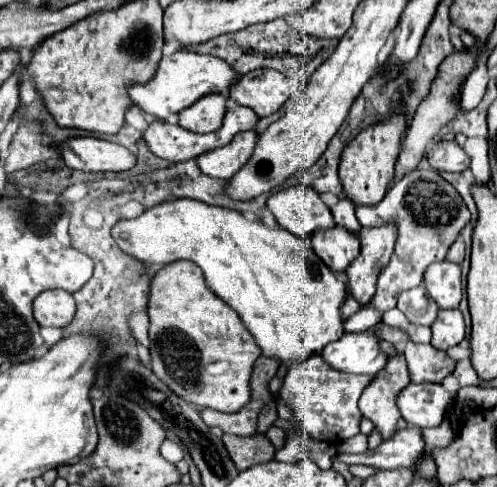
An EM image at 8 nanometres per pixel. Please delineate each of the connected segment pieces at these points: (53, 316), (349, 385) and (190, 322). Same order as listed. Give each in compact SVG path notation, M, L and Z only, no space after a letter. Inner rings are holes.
M64 289L44 291L34 299L34 319L42 327L66 327L72 321L74 311L74 297Z
M310 355L306 361L296 363L288 369L280 397L294 409L294 427L304 429L314 439L334 443L354 437L360 431L358 425L362 413L358 409L358 399L370 379L370 375L340 375L338 371L332 371L320 359L320 355Z
M174 261L162 267L154 275L150 283L148 315L150 315L148 337L150 337L152 369L156 371L158 379L168 383L168 387L176 391L176 395L188 399L188 403L196 407L212 407L222 413L240 411L250 401L252 395L250 377L252 377L254 361L260 357L260 347L256 345L254 337L242 323L240 315L206 287L202 271L196 263Z

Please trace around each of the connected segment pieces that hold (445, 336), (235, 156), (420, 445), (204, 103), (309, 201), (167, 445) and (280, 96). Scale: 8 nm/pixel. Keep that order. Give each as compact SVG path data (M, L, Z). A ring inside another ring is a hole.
M460 309L440 311L436 323L432 325L432 345L436 349L448 351L456 347L466 337L466 323Z
M254 129L240 131L240 135L236 135L236 139L232 139L232 143L206 151L206 155L200 155L200 159L196 159L196 163L210 177L230 179L252 157L256 141L258 141L258 133Z
M416 425L396 431L392 437L384 439L376 449L362 455L336 455L336 461L346 465L370 465L374 469L394 469L394 467L414 467L416 459L426 451L422 433Z
M208 93L200 97L192 107L180 111L178 123L196 133L210 133L222 125L224 113L226 113L226 95Z
M292 185L270 195L268 209L276 217L276 223L298 237L312 237L316 229L328 229L334 225L330 209L320 201L318 193L306 185Z
M166 439L166 441L162 443L162 457L164 457L166 461L170 461L170 463L176 463L176 461L180 461L180 459L184 457L184 449L182 449L176 441Z
M260 69L240 75L230 87L228 97L238 105L250 107L260 119L276 113L290 97L290 81L280 71Z

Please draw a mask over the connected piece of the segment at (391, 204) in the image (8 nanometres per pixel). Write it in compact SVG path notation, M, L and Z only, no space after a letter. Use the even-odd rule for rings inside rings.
M410 171L400 183L396 183L390 193L376 205L356 205L356 219L364 227L376 227L384 225L388 221L398 223L398 241L394 255L384 267L384 271L378 277L378 289L368 309L358 311L343 323L345 332L366 331L380 321L380 315L386 309L396 307L398 295L406 289L412 289L416 285L422 285L424 271L430 263L442 261L450 249L450 245L456 241L460 229L470 221L470 211L464 205L458 191L440 177L438 171Z

